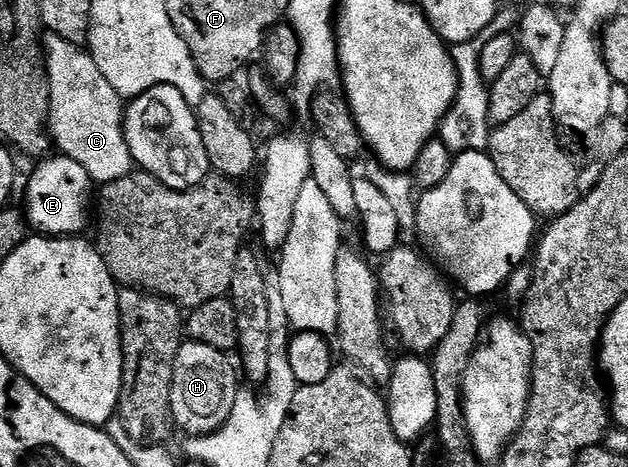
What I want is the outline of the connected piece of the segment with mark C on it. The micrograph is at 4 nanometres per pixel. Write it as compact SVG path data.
M51 34L47 39L46 91L50 94L48 135L53 146L55 143L62 150L59 152L82 168L83 174L91 182L96 181L95 184L111 183L131 174L132 158L120 124L120 111L118 113L114 108L112 100L106 99L107 92L100 86L101 75L89 54L69 38Z

